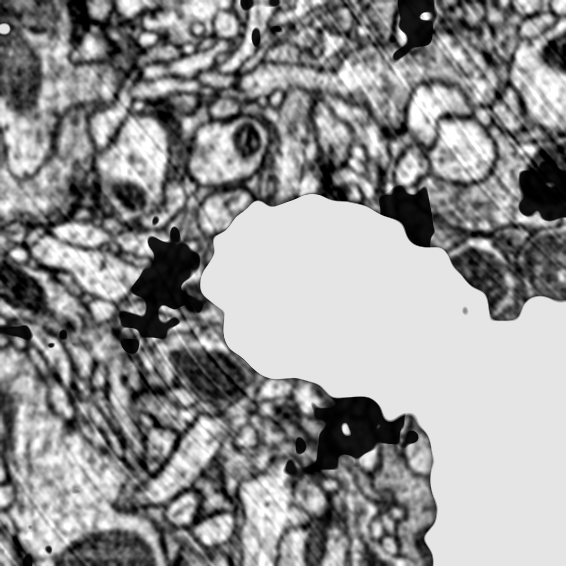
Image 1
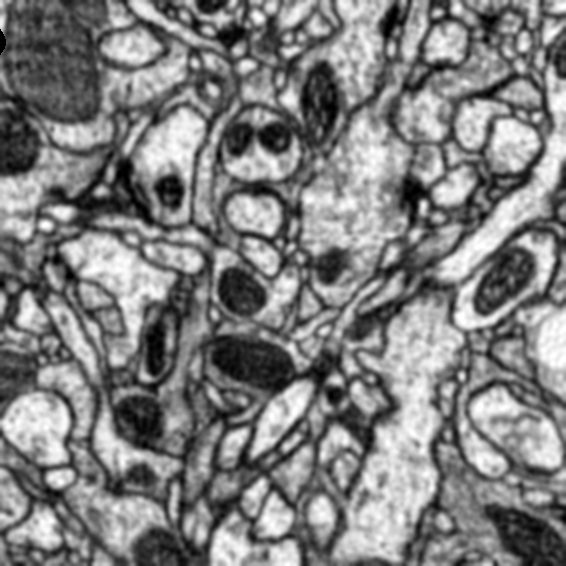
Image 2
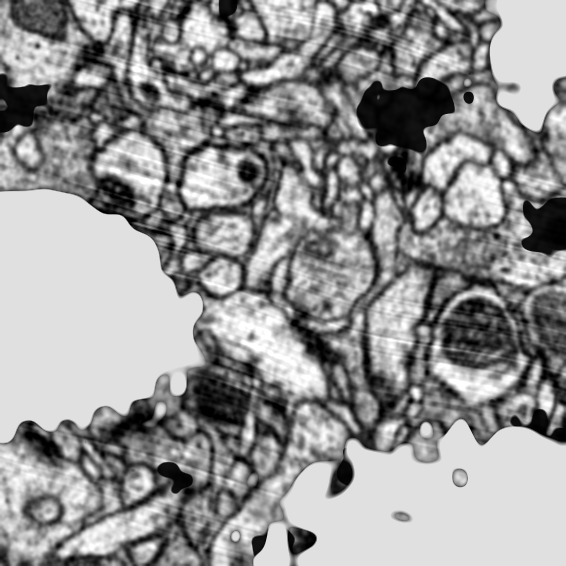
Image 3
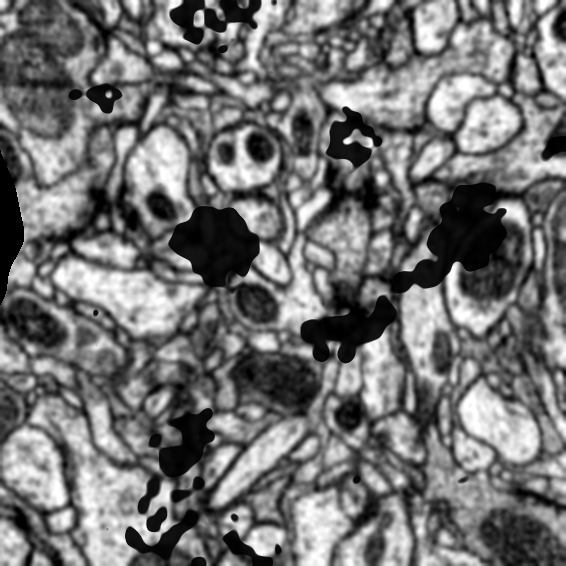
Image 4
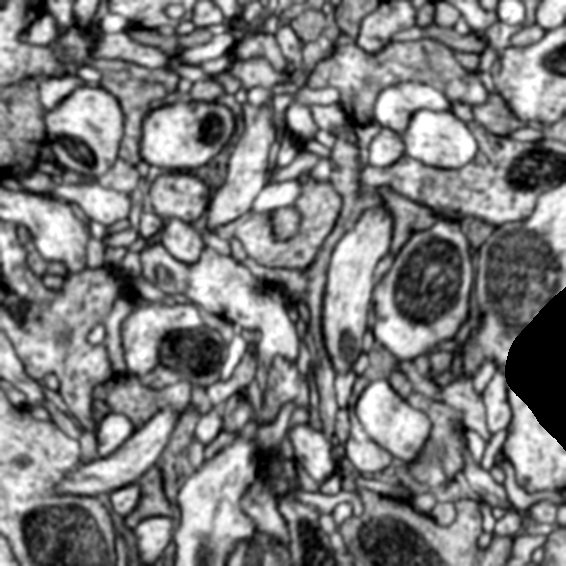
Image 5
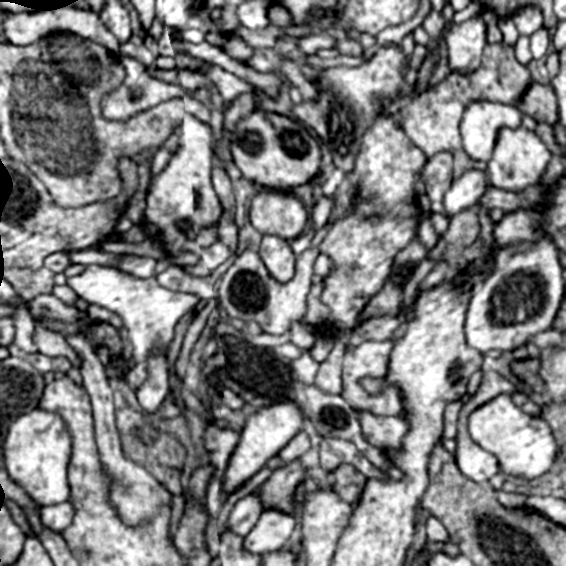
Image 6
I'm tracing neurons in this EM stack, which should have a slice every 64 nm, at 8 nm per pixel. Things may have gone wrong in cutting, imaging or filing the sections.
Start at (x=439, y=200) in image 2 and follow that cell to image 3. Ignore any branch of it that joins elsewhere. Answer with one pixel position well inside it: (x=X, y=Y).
(x=427, y=210)

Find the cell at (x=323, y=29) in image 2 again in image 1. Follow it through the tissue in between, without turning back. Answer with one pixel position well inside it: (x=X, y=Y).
(x=307, y=37)

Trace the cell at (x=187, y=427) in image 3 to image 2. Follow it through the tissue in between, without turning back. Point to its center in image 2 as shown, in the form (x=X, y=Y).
(x=242, y=400)

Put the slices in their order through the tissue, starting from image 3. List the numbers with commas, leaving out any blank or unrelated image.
3, 5, 1, 4, 6, 2

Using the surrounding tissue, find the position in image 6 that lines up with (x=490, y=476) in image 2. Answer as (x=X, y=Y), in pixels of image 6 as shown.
(x=475, y=479)

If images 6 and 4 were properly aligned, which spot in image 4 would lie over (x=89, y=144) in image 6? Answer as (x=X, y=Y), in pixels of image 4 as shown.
(x=72, y=113)

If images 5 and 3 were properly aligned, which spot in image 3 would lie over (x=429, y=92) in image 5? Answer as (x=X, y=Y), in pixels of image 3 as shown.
(x=473, y=145)

